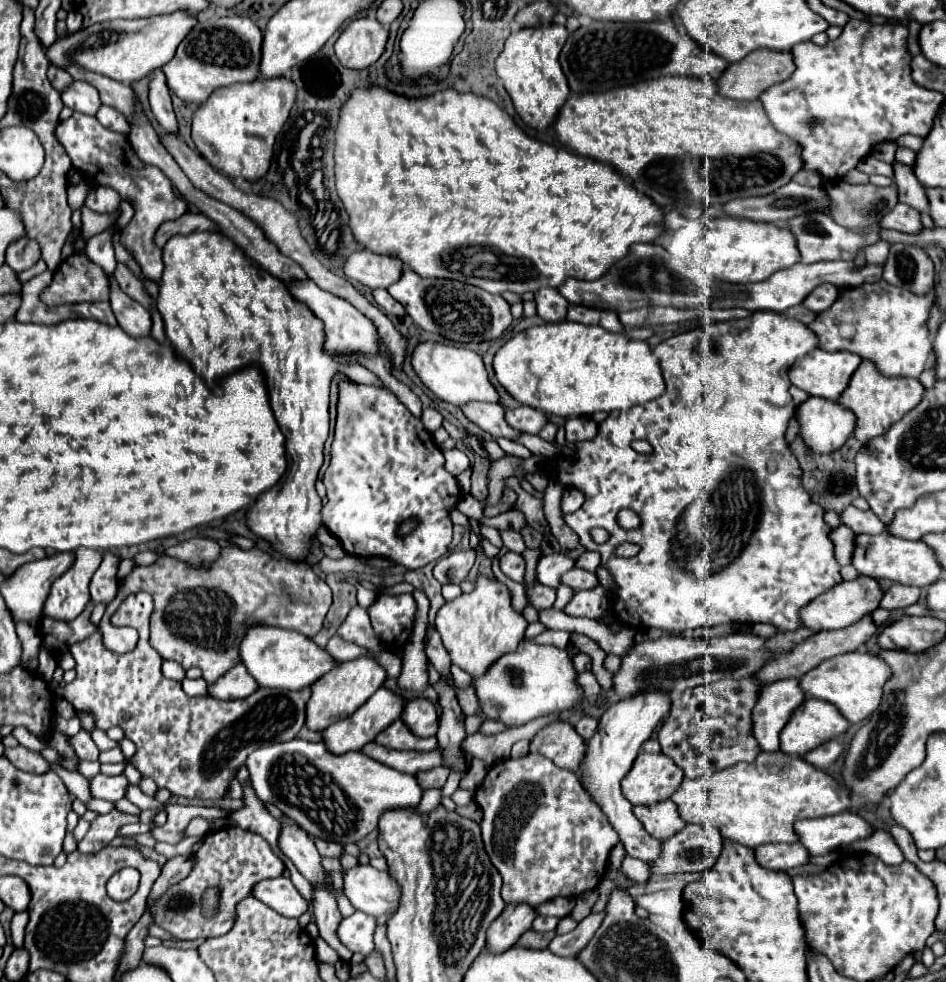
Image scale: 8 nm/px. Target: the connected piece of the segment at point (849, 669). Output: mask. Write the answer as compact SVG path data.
M849 652L849 654L833 656L821 662L817 668L809 670L809 674L801 678L801 688L805 688L807 694L819 700L827 700L835 704L851 724L859 724L879 708L883 686L891 676L893 676L891 666L879 656L869 652Z

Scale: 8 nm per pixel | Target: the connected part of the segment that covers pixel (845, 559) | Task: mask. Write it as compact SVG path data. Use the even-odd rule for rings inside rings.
M843 524L831 532L831 540L833 540L833 544L835 544L835 558L837 558L837 562L839 562L841 566L851 564L853 538L855 538L855 532L849 530L849 528L845 528Z

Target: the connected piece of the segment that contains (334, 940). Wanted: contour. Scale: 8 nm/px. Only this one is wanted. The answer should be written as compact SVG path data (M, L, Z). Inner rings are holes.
M315 890L315 898L313 898L313 916L315 916L315 924L319 928L319 936L339 954L339 958L343 962L351 960L351 952L341 944L339 936L337 936L337 926L341 924L343 916L337 910L337 902L333 898L333 894L325 894L325 890Z

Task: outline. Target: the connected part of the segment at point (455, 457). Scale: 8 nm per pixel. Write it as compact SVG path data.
M457 448L453 450L443 450L445 454L445 468L453 474L453 476L459 476L463 470L467 470L471 466L469 462L469 456Z

